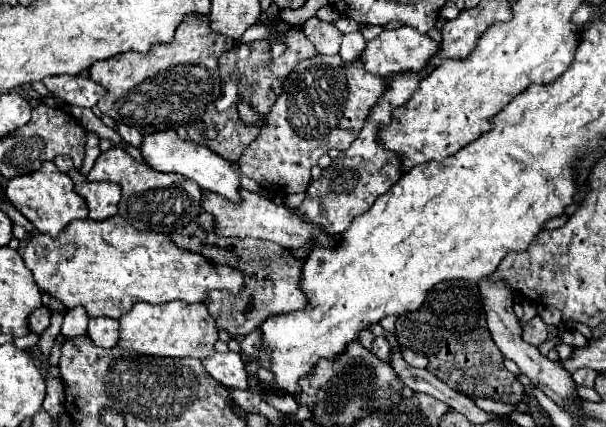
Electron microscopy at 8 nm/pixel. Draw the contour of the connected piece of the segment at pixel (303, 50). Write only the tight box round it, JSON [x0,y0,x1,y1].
[219,26,317,114]

